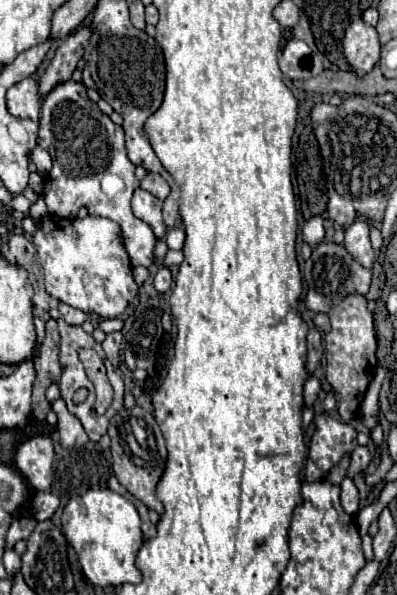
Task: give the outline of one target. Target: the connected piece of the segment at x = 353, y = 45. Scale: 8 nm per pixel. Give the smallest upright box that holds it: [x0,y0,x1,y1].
[343,20,379,78]

